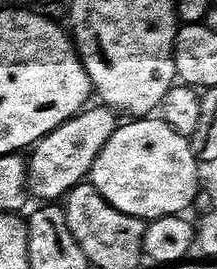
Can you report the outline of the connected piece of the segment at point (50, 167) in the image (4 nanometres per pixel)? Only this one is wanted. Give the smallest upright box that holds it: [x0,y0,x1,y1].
[26,107,117,202]

